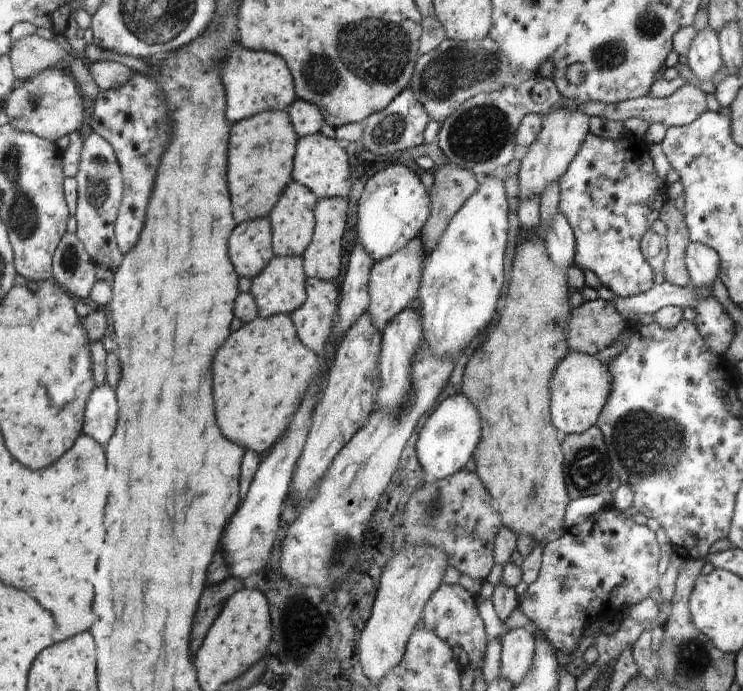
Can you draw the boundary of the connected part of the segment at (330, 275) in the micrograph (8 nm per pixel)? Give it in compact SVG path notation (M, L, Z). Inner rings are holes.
M323 198L315 206L314 240L303 254L303 266L308 277L316 277L325 281L336 281L342 268L342 239L348 222L349 200L346 198Z

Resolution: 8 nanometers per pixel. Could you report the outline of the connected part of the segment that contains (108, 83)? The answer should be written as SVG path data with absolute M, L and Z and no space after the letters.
M100 60L100 62L95 61L93 63L87 61L87 63L96 84L98 84L98 91L120 88L134 74L139 73L124 64L111 60Z

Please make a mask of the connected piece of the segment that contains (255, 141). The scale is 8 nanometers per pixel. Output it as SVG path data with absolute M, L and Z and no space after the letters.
M286 110L264 111L232 125L232 156L228 156L228 186L232 186L232 202L236 202L236 222L266 218L292 178L292 158L298 132Z

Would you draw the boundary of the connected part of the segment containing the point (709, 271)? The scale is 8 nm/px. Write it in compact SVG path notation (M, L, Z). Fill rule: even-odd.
M690 241L685 252L685 264L691 286L712 288L714 281L718 279L720 272L718 253L705 244Z

